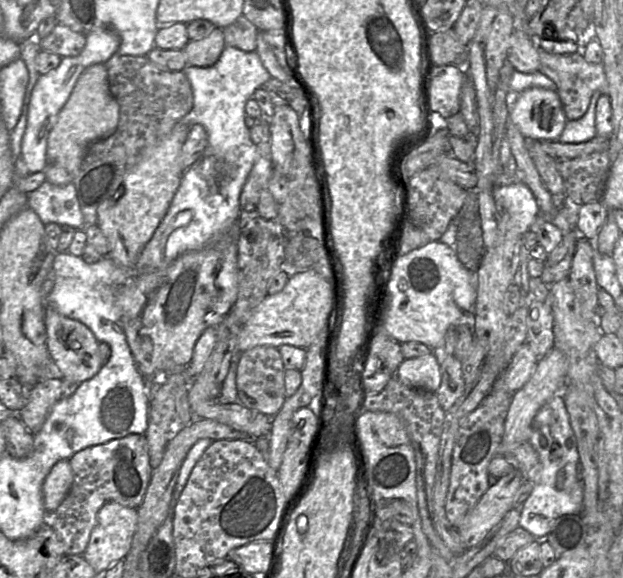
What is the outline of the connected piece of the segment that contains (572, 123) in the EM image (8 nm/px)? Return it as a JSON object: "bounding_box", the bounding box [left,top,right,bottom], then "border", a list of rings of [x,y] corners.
{"bounding_box":[558,91,601,143],"border":[[[595,91],[590,99],[590,103],[585,114],[579,119],[567,120],[563,132],[558,141],[562,143],[582,143],[594,138],[596,134],[596,105],[601,95]]]}

